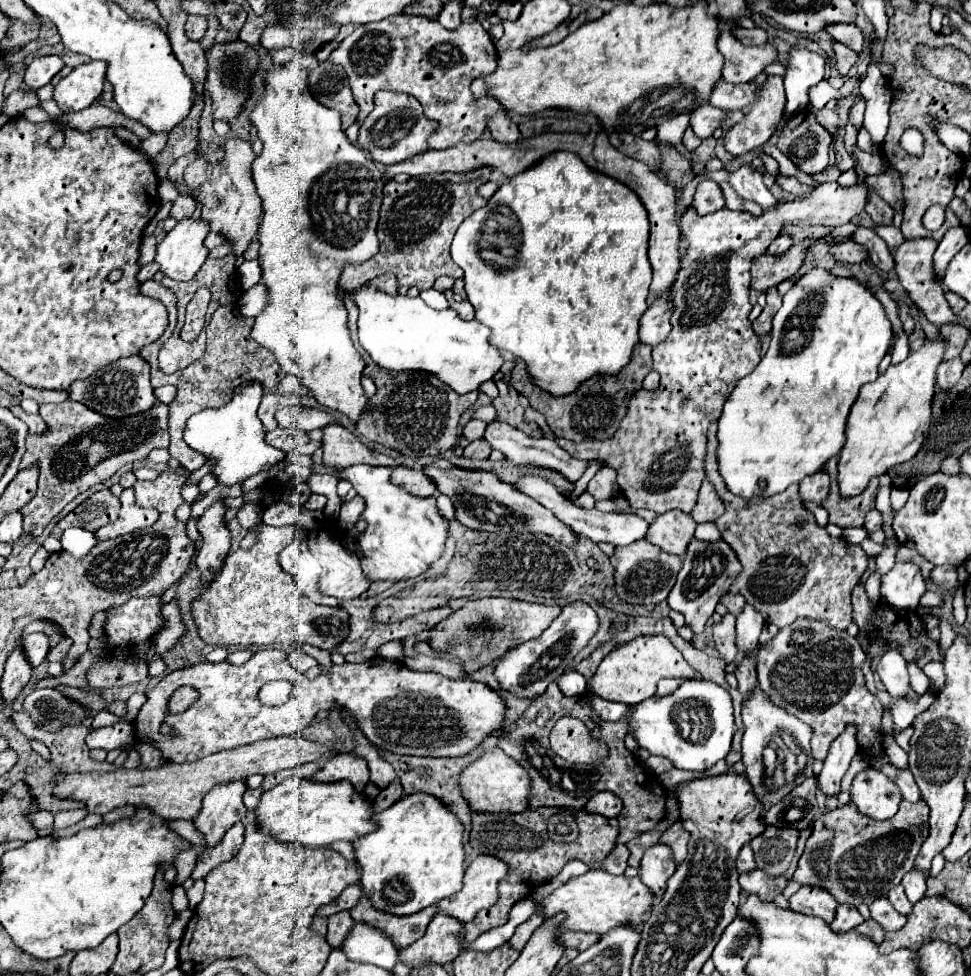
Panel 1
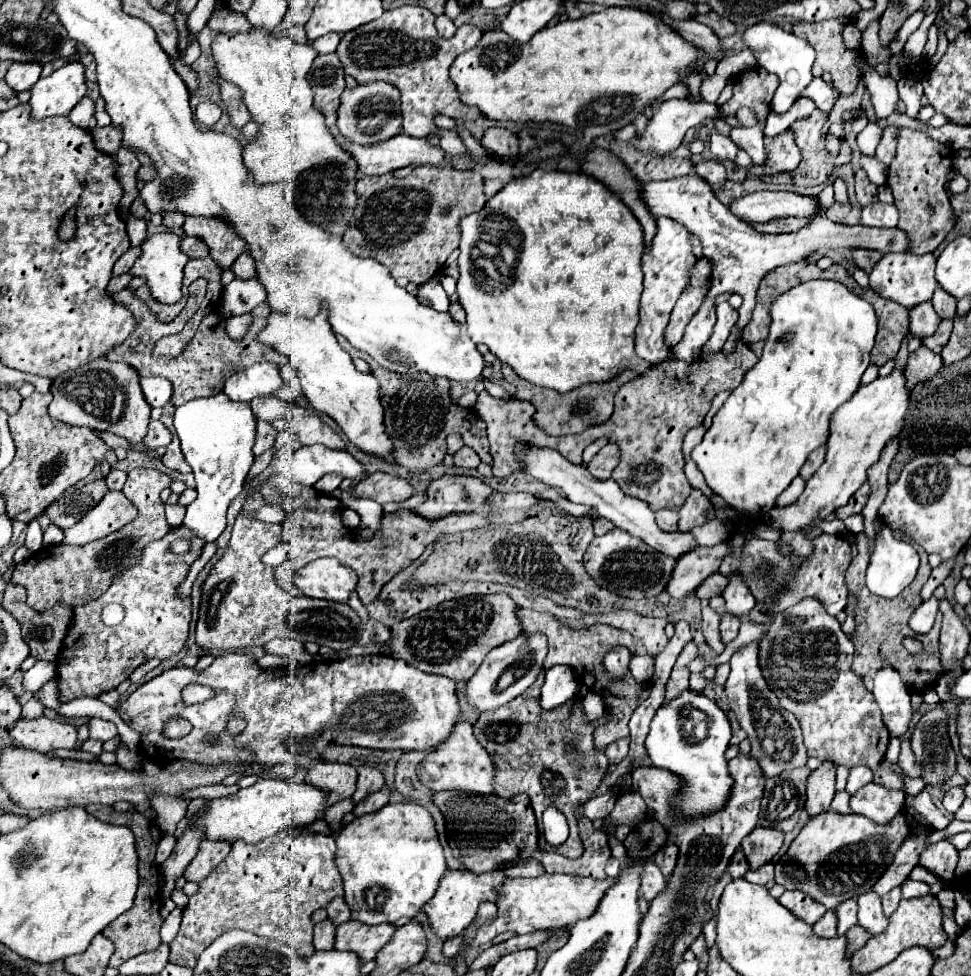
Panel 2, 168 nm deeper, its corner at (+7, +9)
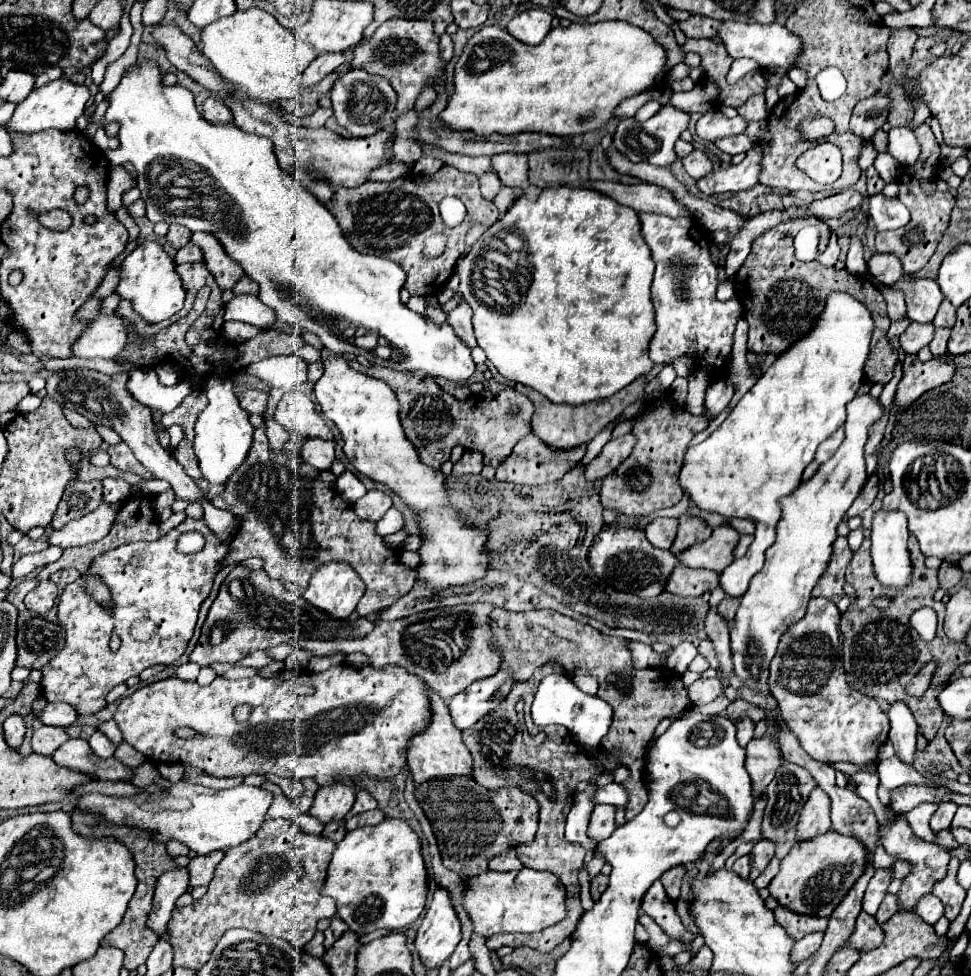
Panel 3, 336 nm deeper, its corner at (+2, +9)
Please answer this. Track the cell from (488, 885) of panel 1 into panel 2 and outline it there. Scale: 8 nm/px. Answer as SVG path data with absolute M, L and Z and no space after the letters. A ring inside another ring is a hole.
M465 868L447 870L445 876L441 878L441 886L437 888L433 900L429 900L429 904L423 906L423 910L427 912L429 922L435 928L435 932L441 938L451 938L451 936L461 934L473 922L477 906L481 902L495 902L497 900L497 889L503 884L504 878L504 873L499 870L481 874L475 874L475 872L465 870Z

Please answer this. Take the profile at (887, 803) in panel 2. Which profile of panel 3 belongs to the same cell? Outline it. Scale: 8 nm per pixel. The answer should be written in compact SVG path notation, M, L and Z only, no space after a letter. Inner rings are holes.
M894 816L892 822L888 822L886 826L882 826L878 830L878 836L880 836L880 842L886 850L886 854L894 856L896 860L906 860L912 870L908 876L902 878L902 888L898 890L896 898L898 898L898 906L900 910L916 910L916 904L918 900L932 892L932 886L936 882L940 882L942 878L946 878L946 870L948 870L948 862L950 862L950 852L944 850L942 846L936 846L936 844L928 844L920 838L916 838L910 830L910 826L900 818L900 816Z

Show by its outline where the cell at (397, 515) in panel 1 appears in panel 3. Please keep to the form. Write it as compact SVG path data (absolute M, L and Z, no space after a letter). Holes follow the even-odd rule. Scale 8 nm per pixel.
M308 438L302 448L302 458L318 470L330 470L334 462L334 442L322 438Z

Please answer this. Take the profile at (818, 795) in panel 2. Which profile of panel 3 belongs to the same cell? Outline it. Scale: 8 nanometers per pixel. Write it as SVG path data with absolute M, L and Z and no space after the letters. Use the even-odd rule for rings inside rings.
M814 788L806 806L800 812L800 820L796 826L796 840L804 842L828 832L830 822L830 798L822 788Z

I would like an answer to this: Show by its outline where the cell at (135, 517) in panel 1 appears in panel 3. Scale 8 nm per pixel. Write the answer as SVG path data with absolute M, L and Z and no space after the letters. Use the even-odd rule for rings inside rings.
M100 504L94 512L70 520L64 528L52 532L48 538L50 546L60 546L60 548L70 548L70 546L82 546L90 544L96 540L102 540L106 532L110 530L110 524L114 522L116 510L112 510L110 504Z

